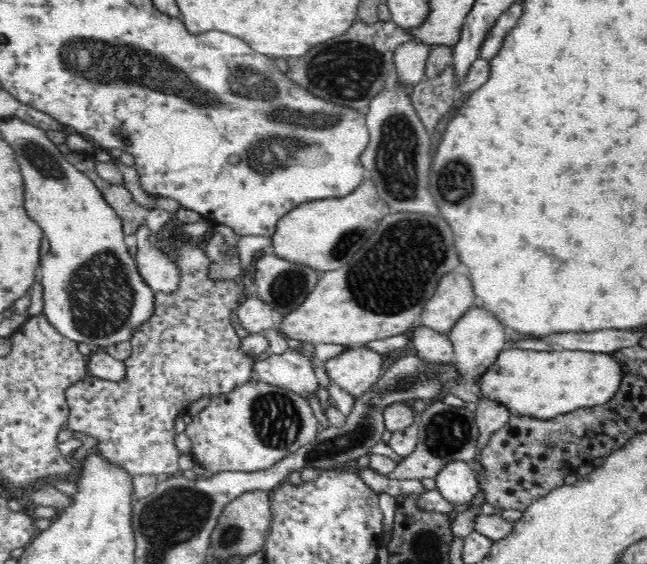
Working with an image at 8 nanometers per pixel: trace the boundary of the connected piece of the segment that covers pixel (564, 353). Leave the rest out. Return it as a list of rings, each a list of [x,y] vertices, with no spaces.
[[[554,347],[551,351],[532,351],[526,349],[500,350],[492,366],[486,373],[482,373],[477,380],[484,399],[494,399],[500,406],[508,407],[510,414],[542,418],[548,420],[552,416],[574,412],[576,408],[594,408],[596,404],[606,404],[618,392],[622,373],[625,372],[625,363],[617,356],[606,353],[586,352],[582,350],[567,350]]]

